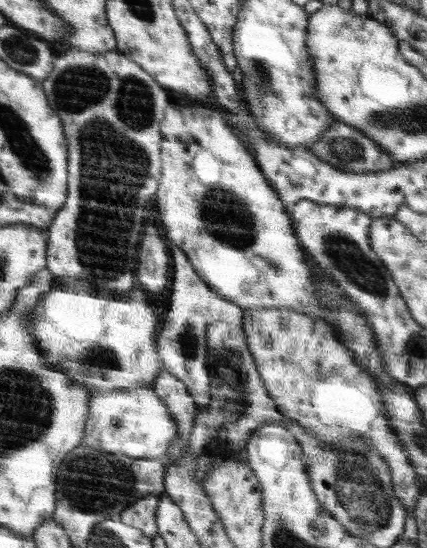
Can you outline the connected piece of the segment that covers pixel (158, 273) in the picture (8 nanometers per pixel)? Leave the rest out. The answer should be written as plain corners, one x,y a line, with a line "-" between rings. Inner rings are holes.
147,225
146,237
143,237
142,247
139,249
139,269
137,277
141,288
151,291
161,291
169,283
171,271
171,255
165,239
161,237
155,225

